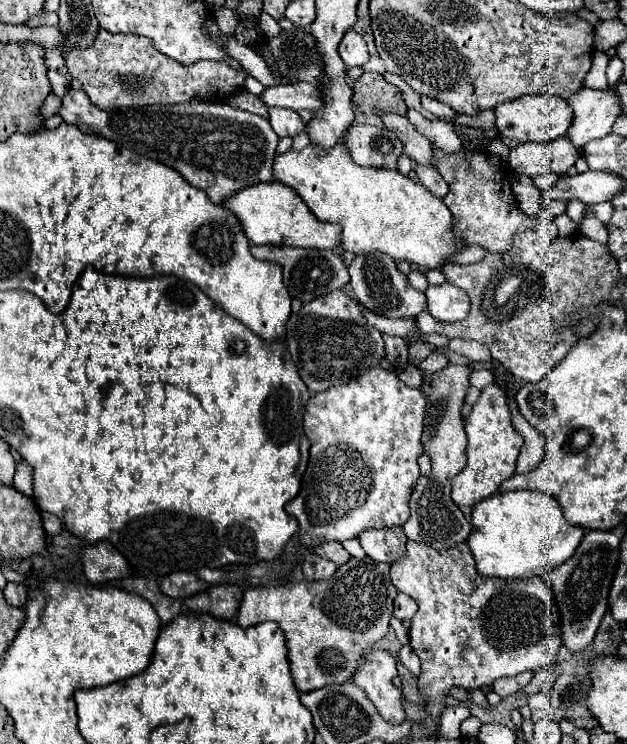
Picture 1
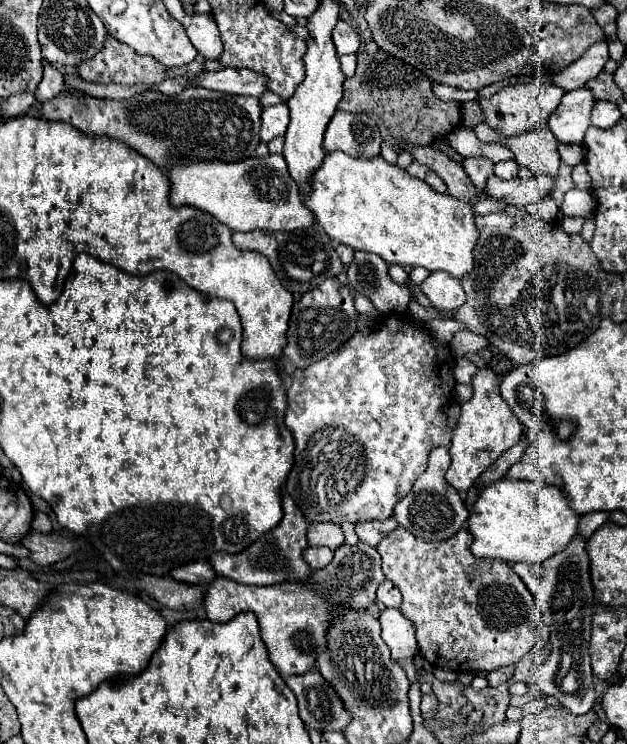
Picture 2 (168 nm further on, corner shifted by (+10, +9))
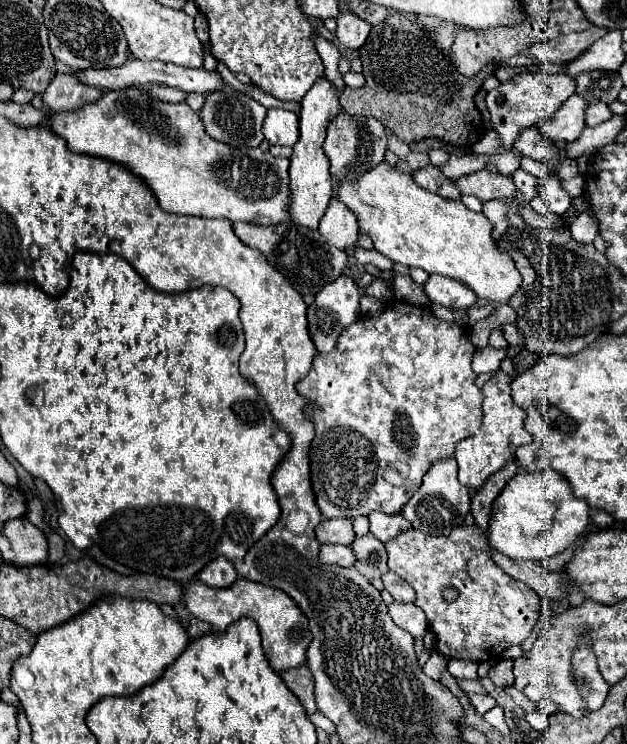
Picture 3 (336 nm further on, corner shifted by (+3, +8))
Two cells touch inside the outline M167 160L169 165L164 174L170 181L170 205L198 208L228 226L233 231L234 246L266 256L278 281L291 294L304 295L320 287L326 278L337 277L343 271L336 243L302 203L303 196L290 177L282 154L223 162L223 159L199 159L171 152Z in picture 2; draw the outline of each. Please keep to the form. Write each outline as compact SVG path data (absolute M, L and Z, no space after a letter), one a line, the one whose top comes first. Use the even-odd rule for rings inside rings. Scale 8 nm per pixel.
M171 152L167 160L169 165L164 174L170 181L170 205L203 210L233 232L296 231L312 226L315 221L313 212L302 203L303 196L290 177L282 154L223 162L223 159L199 159Z
M313 221L312 226L306 227L306 229L296 231L233 232L231 239L239 250L254 251L266 256L278 281L291 294L304 295L305 292L320 287L326 278L337 277L343 271L343 264L336 254L336 243L325 234L325 230L317 221Z

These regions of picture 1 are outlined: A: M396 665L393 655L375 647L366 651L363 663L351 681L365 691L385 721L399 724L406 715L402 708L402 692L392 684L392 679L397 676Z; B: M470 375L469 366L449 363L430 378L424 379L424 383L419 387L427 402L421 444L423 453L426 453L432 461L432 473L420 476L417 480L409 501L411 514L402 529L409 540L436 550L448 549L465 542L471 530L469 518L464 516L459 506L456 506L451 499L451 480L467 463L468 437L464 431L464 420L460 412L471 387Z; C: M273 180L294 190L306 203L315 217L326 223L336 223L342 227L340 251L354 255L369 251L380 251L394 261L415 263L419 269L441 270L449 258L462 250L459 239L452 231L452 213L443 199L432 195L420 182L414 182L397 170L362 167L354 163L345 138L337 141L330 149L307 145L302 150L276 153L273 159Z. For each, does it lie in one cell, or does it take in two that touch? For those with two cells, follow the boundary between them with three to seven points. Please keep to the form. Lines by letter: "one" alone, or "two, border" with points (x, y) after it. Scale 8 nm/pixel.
A: one
B: one
C: one

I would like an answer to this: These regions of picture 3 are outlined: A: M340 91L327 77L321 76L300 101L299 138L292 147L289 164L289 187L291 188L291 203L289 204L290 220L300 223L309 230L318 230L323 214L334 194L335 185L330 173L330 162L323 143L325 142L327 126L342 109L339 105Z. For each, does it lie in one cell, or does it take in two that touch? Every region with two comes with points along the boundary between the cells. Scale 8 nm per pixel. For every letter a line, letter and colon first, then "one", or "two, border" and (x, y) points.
A: one

